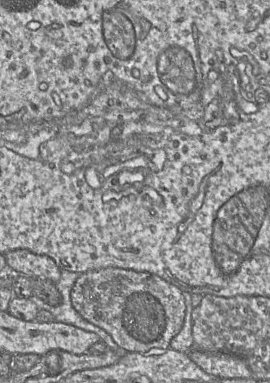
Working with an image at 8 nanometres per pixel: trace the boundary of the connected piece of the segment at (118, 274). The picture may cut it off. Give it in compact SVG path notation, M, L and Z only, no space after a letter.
M115 267L81 273L71 290L74 309L88 322L106 331L122 353L151 353L169 348L185 317L182 291L149 272Z

